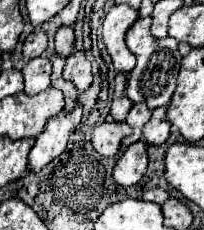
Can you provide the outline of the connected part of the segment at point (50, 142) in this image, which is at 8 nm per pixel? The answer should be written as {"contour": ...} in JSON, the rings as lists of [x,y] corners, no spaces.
{"contour":[[[77,104],[77,108],[71,114],[61,112],[59,116],[49,120],[45,132],[35,140],[35,146],[29,152],[29,170],[37,174],[51,160],[61,156],[67,148],[71,132],[79,122],[81,122],[81,104]]]}

